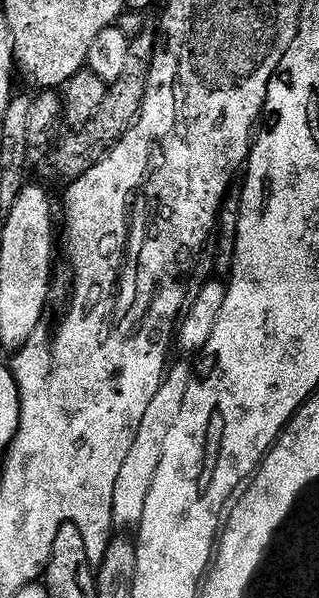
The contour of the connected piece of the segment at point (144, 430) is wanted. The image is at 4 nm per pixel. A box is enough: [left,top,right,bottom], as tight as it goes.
[112,363,192,528]

